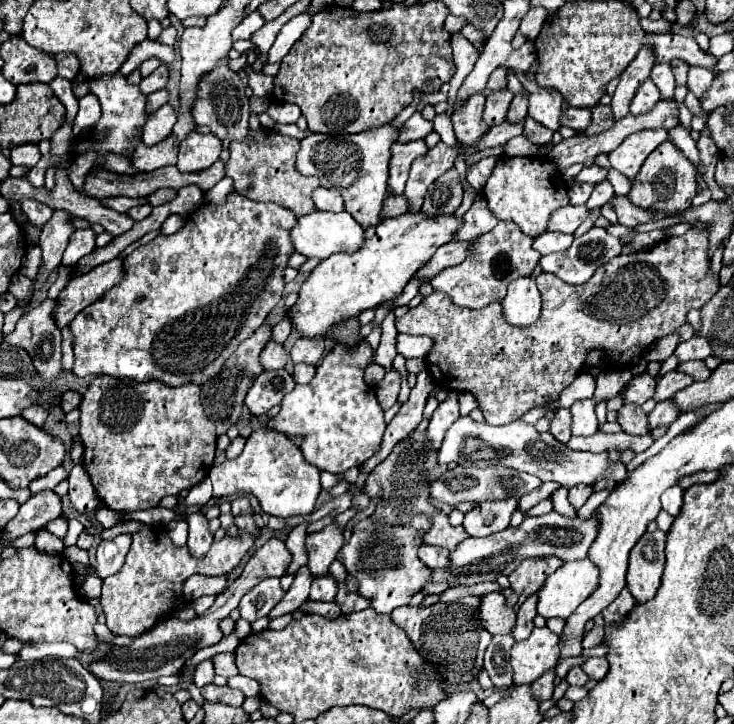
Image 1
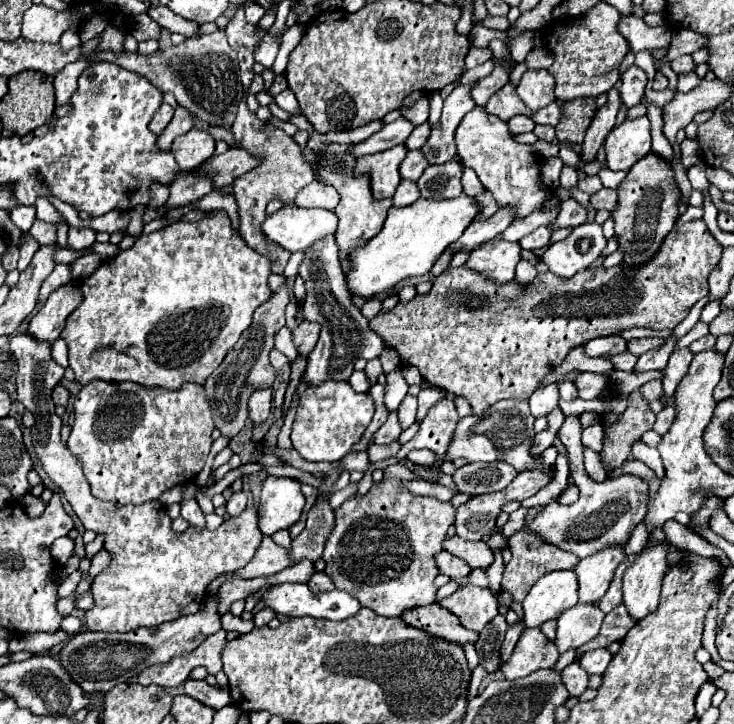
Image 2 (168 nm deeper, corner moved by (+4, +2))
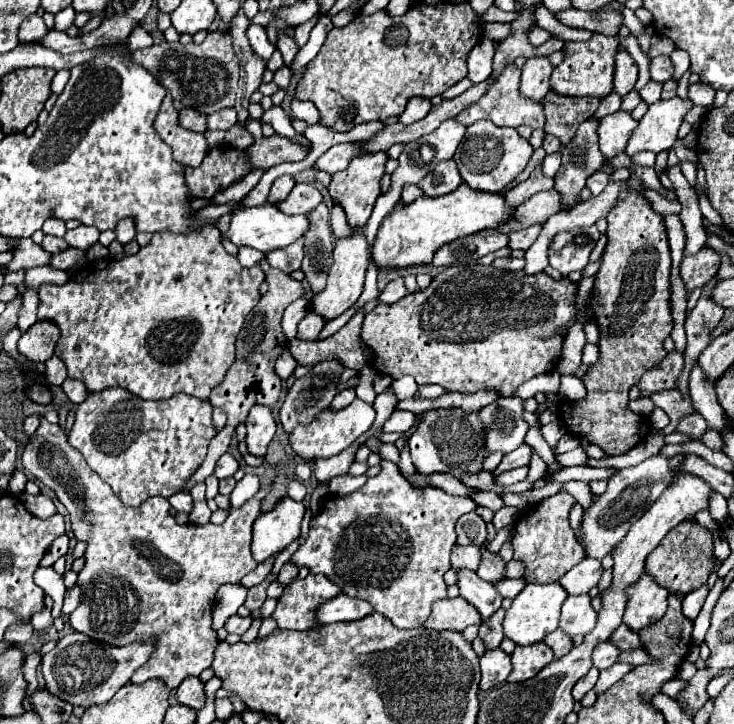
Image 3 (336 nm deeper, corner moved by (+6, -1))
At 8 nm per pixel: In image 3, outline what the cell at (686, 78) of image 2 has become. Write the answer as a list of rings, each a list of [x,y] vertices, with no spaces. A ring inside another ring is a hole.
[[[698,82],[698,84],[692,84],[692,86],[688,88],[688,94],[690,94],[690,100],[692,100],[694,104],[698,104],[698,106],[712,106],[716,90],[710,88],[708,84]]]

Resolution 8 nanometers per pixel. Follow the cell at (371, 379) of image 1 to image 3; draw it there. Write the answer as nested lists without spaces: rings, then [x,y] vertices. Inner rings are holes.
[[[348,388],[348,390],[340,392],[340,394],[336,394],[336,398],[334,398],[334,400],[332,400],[332,404],[330,404],[330,410],[332,410],[332,412],[338,412],[338,410],[346,408],[354,398],[356,398],[354,390],[352,390],[352,388]]]

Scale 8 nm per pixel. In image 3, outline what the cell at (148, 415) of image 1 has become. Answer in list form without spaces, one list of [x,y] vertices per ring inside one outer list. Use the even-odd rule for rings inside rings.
[[[124,388],[88,394],[78,406],[70,444],[82,452],[88,466],[112,486],[126,506],[140,506],[150,496],[180,492],[200,468],[210,440],[216,436],[212,404],[188,394],[170,400],[140,400]]]

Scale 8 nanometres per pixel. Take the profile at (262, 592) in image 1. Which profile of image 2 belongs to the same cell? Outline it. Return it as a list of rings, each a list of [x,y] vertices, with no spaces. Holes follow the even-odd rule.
[[[282,583],[282,585],[272,585],[272,587],[268,587],[268,589],[260,595],[260,599],[256,599],[256,603],[260,603],[260,601],[262,601],[266,607],[270,607],[270,609],[274,609],[276,613],[286,615],[286,617],[304,617],[304,615],[308,615],[308,617],[332,619],[332,621],[348,619],[348,617],[356,615],[356,613],[360,611],[360,607],[362,607],[362,605],[360,605],[354,597],[350,597],[346,591],[334,589],[334,591],[328,591],[328,593],[316,593],[316,595],[314,595],[314,593],[308,589],[306,583]]]

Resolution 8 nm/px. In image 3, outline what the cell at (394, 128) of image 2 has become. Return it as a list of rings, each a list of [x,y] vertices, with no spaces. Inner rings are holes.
[[[358,142],[336,144],[336,146],[332,146],[328,152],[324,152],[324,154],[316,160],[314,168],[316,168],[316,170],[324,170],[324,172],[328,172],[328,174],[334,174],[334,172],[338,172],[338,170],[346,170],[346,166],[348,166],[348,162],[352,160],[352,156],[358,156],[358,154],[360,154]]]

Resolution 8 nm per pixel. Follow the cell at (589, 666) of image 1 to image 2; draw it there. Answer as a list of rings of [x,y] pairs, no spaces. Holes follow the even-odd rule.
[[[608,649],[588,651],[588,653],[584,653],[584,655],[582,655],[582,659],[580,659],[580,667],[582,667],[588,675],[592,675],[592,673],[602,675],[602,673],[606,671],[606,667],[608,667],[608,663],[610,663],[610,659],[612,659],[612,655],[610,655],[610,651],[608,651]]]

